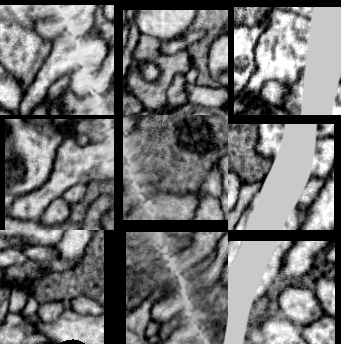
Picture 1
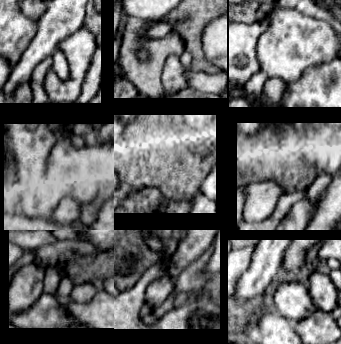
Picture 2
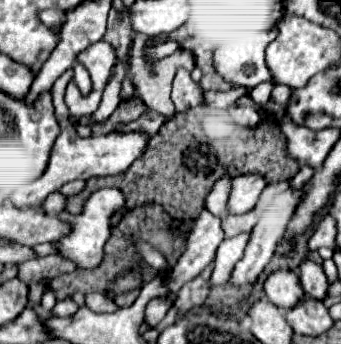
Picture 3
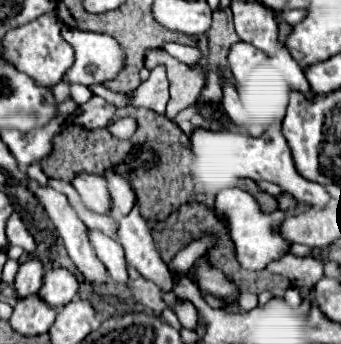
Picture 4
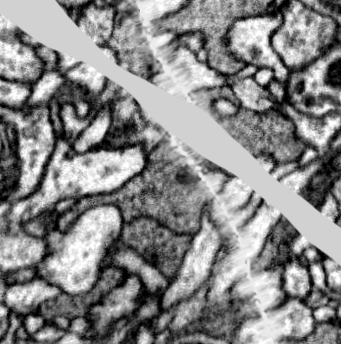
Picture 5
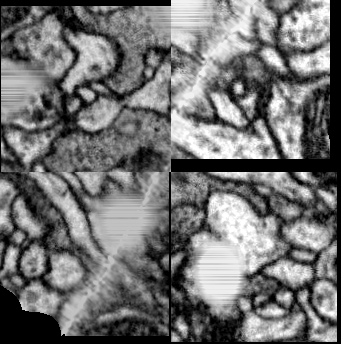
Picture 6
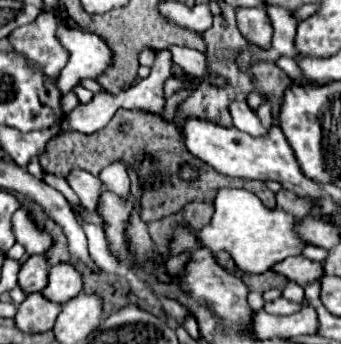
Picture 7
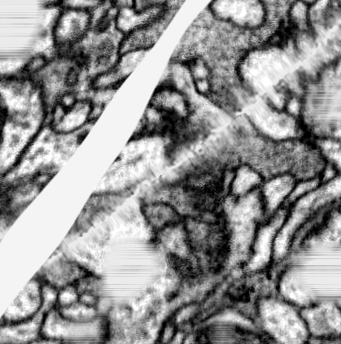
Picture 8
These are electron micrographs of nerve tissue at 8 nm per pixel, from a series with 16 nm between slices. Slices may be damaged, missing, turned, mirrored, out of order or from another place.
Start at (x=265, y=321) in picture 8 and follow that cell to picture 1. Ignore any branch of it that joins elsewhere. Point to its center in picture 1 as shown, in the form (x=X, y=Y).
(x=282, y=339)

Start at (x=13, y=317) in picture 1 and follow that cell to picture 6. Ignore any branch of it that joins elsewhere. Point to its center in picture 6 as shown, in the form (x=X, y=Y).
(x=318, y=330)

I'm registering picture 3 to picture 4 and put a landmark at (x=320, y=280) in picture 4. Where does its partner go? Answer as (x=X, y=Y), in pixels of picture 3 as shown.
(x=20, y=280)

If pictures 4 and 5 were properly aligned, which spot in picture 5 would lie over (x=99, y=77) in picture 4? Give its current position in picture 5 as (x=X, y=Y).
(x=246, y=59)

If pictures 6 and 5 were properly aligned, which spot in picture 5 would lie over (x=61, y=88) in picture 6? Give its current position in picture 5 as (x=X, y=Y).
(x=287, y=72)

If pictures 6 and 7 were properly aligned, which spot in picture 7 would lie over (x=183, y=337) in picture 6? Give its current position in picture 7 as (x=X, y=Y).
(x=192, y=334)

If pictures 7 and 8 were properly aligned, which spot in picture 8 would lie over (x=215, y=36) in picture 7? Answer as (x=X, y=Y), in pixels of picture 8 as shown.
(x=112, y=37)

